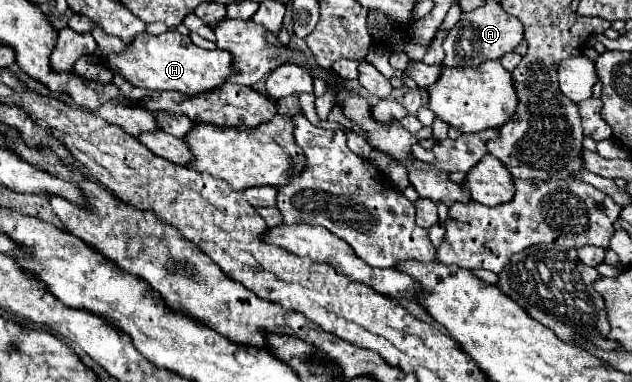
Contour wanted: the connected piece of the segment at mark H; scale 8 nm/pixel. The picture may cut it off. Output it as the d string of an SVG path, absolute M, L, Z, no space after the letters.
M166 31L162 35L142 33L132 41L132 45L126 45L122 55L104 57L104 61L108 61L112 69L120 69L120 73L136 87L150 91L178 91L188 97L212 93L220 89L228 77L236 75L230 51L200 49L190 41L190 37L184 37L178 31Z

